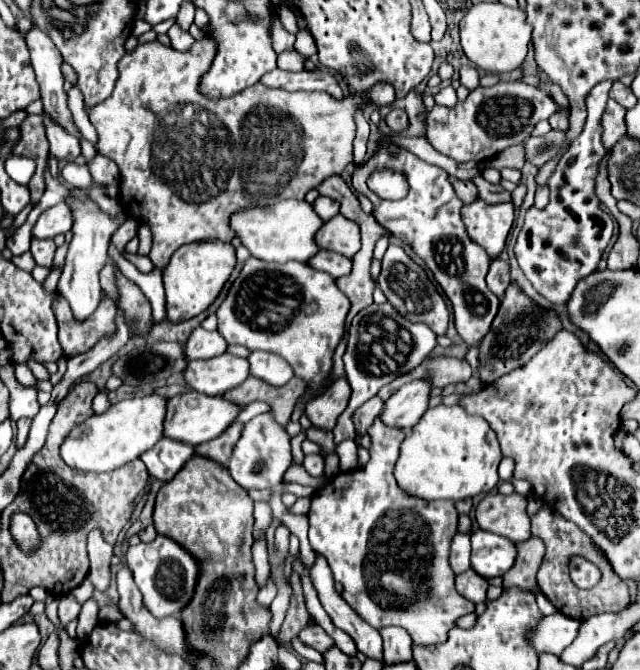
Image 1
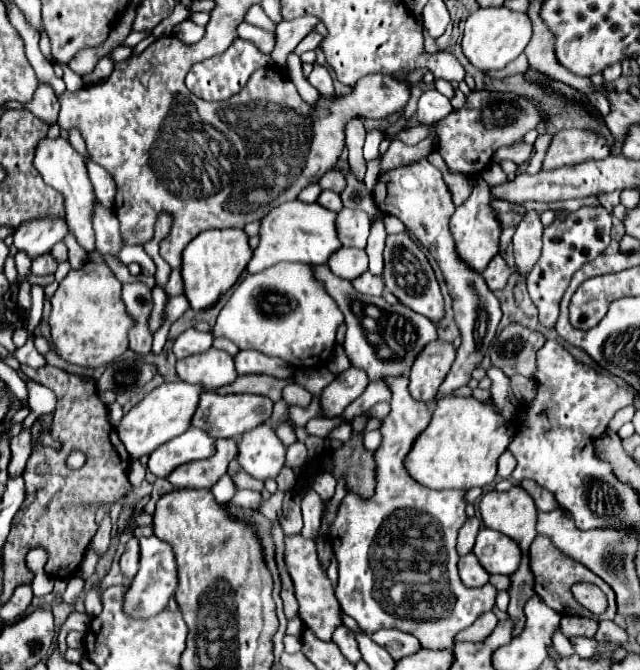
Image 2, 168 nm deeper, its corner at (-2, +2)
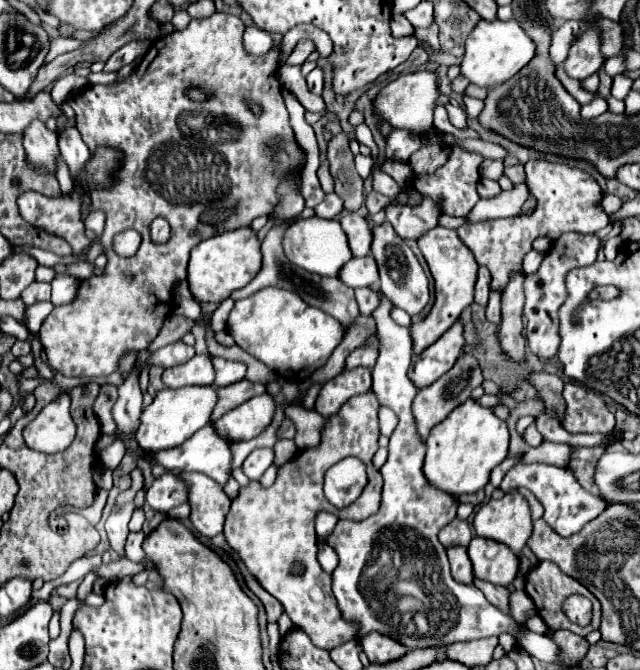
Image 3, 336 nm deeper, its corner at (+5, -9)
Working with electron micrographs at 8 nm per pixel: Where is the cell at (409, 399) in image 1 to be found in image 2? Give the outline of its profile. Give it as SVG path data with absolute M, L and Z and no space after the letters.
M431 341L423 347L409 371L409 391L415 399L431 403L435 399L435 389L443 383L455 361L455 347L449 341Z

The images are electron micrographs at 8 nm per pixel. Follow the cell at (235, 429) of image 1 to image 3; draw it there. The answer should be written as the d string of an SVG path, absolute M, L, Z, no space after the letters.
M164 474L154 480L154 484L146 492L146 502L154 510L168 512L188 500L188 484L180 480L180 476Z

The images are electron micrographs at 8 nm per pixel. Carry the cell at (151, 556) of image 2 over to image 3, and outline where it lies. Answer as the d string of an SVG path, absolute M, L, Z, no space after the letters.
M130 532L128 534L128 542L126 542L126 556L136 562L142 564L144 570L152 570L154 564L152 560L146 556L146 552L142 550L142 540L144 540L144 532Z

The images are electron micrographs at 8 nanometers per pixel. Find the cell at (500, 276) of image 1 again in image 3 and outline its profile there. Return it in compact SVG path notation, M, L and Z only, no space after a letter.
M480 266L480 270L478 270L478 280L476 280L476 298L474 298L480 306L486 306L486 304L488 304L490 282L492 282L492 276L490 276L488 268L486 268L486 266Z

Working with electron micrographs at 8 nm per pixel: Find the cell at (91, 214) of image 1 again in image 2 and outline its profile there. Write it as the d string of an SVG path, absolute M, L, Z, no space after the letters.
M45 137L35 147L33 165L41 173L41 177L47 181L47 185L51 185L51 187L59 189L59 193L63 193L65 205L67 205L67 225L73 231L73 235L77 237L79 245L89 253L95 251L95 233L93 233L93 223L91 223L95 191L93 191L93 185L87 177L83 157L71 147L71 143L67 139L63 139L63 137L57 137L57 139Z

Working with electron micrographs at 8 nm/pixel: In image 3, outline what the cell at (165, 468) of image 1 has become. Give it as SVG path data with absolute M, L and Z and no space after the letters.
M210 424L200 428L200 432L180 444L180 448L156 452L154 458L166 470L200 472L216 480L220 486L224 486L230 478L230 442L216 436Z

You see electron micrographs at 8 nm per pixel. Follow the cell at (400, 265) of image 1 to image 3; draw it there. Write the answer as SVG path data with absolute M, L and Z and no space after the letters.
M386 222L382 226L376 226L374 230L374 242L372 242L372 256L378 264L380 272L380 290L392 300L394 306L406 310L410 316L416 316L424 310L424 306L430 300L430 286L428 276L424 274L418 258L410 250L408 244L392 230L392 226Z

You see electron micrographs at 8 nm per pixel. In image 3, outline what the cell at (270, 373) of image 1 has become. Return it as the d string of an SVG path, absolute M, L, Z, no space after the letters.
M214 358L212 362L216 368L216 386L230 386L246 378L246 364L242 362L232 362L224 358Z

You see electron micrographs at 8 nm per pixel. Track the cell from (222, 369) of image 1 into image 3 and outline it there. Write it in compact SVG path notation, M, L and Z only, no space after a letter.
M210 354L194 356L186 364L168 368L162 374L162 382L168 388L214 386L214 378L216 378L216 370L212 368L212 356Z

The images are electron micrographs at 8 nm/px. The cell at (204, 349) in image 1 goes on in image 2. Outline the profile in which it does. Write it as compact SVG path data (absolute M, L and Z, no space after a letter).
M187 329L183 331L175 343L173 343L173 353L177 359L183 359L183 357L189 357L189 355L195 355L195 353L201 353L201 351L207 351L209 347L213 345L213 335L211 333L201 333L197 329Z

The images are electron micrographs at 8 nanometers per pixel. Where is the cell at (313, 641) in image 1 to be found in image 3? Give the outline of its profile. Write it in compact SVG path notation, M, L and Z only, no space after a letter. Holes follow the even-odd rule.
M366 392L362 396L356 396L352 400L348 400L340 412L332 418L328 418L326 428L322 432L322 442L316 448L306 448L304 452L300 452L298 456L294 456L290 462L286 462L280 470L278 470L278 478L274 482L274 486L270 488L262 488L258 482L250 482L246 488L240 488L238 498L232 502L232 508L228 512L226 518L226 526L224 526L224 534L228 544L240 554L240 558L244 560L244 564L248 566L248 570L258 578L258 582L276 598L280 600L280 604L284 606L286 614L290 616L290 620L294 622L294 626L304 628L304 632L310 636L310 640L324 650L332 650L348 640L356 638L358 628L348 624L346 620L342 620L336 598L332 594L332 578L328 572L322 570L322 566L316 560L316 532L314 532L314 516L318 510L326 510L332 512L336 516L342 518L350 518L350 520L364 520L370 516L370 512L376 512L376 508L380 506L380 490L382 490L382 476L380 472L374 468L372 464L372 456L378 450L378 400L374 396L374 392ZM346 456L356 456L364 464L366 464L366 472L368 472L368 488L366 494L360 496L354 504L350 504L348 508L336 508L332 506L326 496L324 496L324 474L330 466L334 466L336 462L340 462Z

